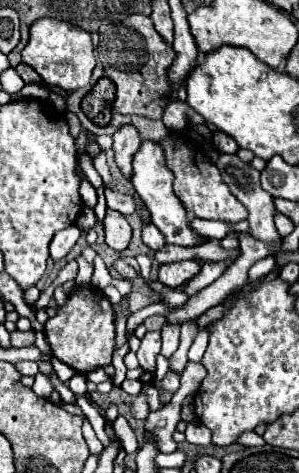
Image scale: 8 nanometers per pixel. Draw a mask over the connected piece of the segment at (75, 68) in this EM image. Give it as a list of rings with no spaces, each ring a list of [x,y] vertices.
[[[41,18],[29,28],[29,42],[21,50],[21,56],[23,62],[29,64],[47,84],[59,86],[67,92],[87,86],[91,72],[95,68],[91,34],[69,22],[61,22],[53,18]]]

